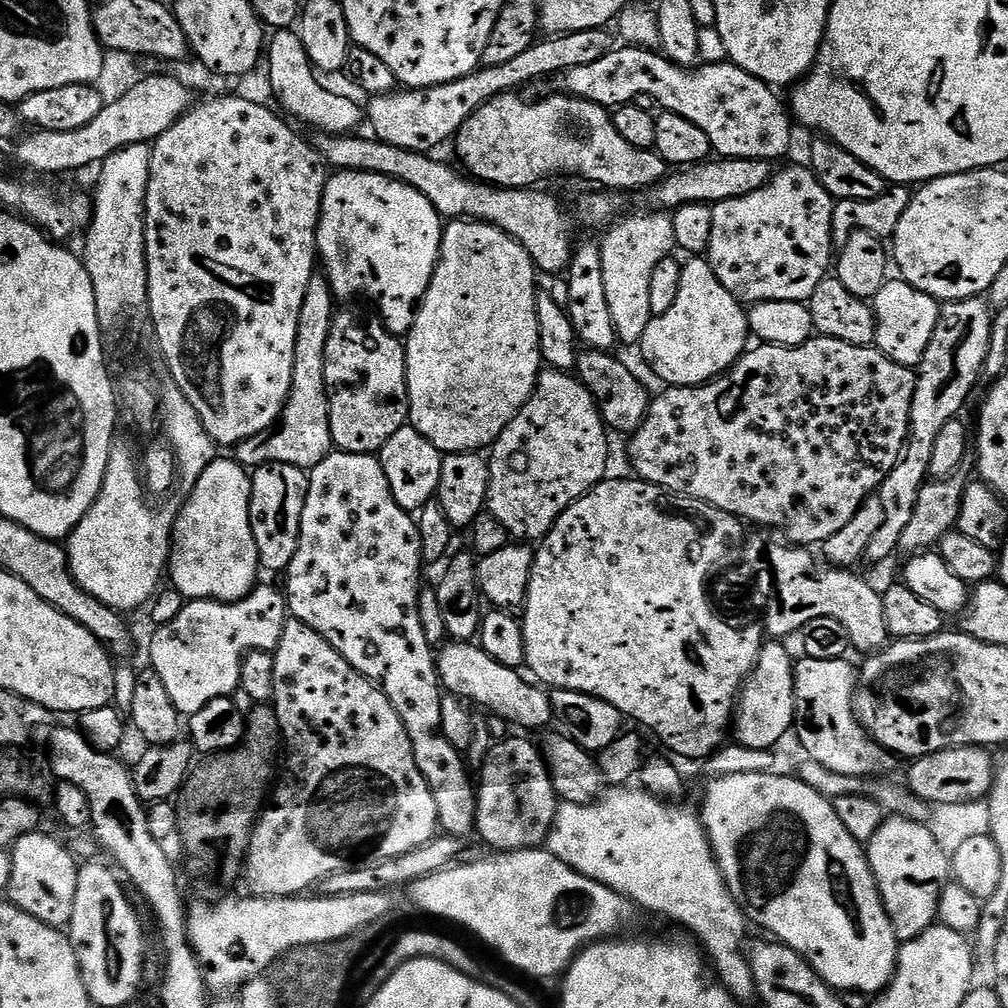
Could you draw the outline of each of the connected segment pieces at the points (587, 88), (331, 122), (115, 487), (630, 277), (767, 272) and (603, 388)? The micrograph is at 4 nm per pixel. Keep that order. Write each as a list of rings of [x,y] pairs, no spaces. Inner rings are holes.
[[[635,46],[617,47],[606,53],[598,62],[590,62],[590,66],[574,66],[569,72],[563,73],[563,91],[569,96],[577,96],[586,102],[601,104],[609,110],[631,105],[639,96],[649,96],[661,104],[664,112],[673,112],[676,116],[686,118],[698,126],[710,138],[715,155],[720,158],[750,158],[751,160],[766,160],[776,162],[779,156],[784,156],[792,148],[793,117],[789,109],[775,96],[773,85],[764,84],[754,74],[742,70],[736,64],[704,64],[693,70],[683,64],[676,64],[667,56],[651,48]]]
[[[276,30],[271,33],[266,44],[266,67],[273,83],[275,103],[281,104],[285,108],[283,111],[293,121],[301,120],[302,123],[317,128],[315,130],[317,133],[330,136],[347,136],[355,133],[360,123],[362,125],[365,123],[366,112],[361,105],[359,108],[350,97],[327,92],[320,85],[321,77],[317,69],[312,66],[312,60],[308,57],[308,51],[299,31]]]
[[[113,447],[96,504],[90,506],[82,522],[78,522],[78,526],[66,540],[68,569],[80,589],[121,614],[129,614],[128,612],[142,607],[144,603],[145,607],[157,595],[161,587],[160,579],[164,580],[166,576],[172,548],[173,517],[168,517],[164,512],[155,512],[144,501],[144,496],[146,497],[146,488],[142,483],[137,457],[135,460],[128,448]]]
[[[660,210],[651,214],[653,216],[636,216],[625,224],[612,226],[617,228],[609,227],[608,237],[600,244],[606,303],[610,305],[610,318],[614,318],[616,338],[621,345],[639,345],[642,334],[646,334],[646,326],[653,317],[650,310],[650,274],[654,274],[654,266],[669,259],[676,248],[672,216]]]
[[[811,167],[784,168],[775,173],[766,186],[726,202],[711,205],[714,230],[706,259],[718,282],[730,290],[737,300],[751,306],[762,302],[808,302],[818,286],[829,275],[834,264],[832,216],[836,204],[832,195],[818,182]]]
[[[583,349],[577,355],[575,371],[577,377],[591,390],[605,425],[611,431],[616,430],[628,436],[636,432],[645,420],[652,396],[639,378],[615,356],[596,349]]]

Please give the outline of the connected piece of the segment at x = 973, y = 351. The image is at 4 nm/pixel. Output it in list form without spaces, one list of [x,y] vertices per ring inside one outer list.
[[[972,297],[966,300],[953,301],[949,307],[941,309],[939,325],[935,330],[931,346],[927,348],[923,356],[916,377],[916,402],[912,406],[912,431],[910,433],[910,443],[901,459],[900,467],[888,477],[883,488],[879,489],[878,499],[884,507],[884,521],[882,526],[878,526],[878,531],[874,538],[870,538],[868,556],[871,559],[884,560],[887,556],[892,556],[900,548],[900,539],[910,526],[910,518],[914,514],[914,506],[918,502],[918,494],[924,488],[929,479],[928,471],[930,462],[934,458],[934,444],[938,442],[938,434],[950,423],[961,415],[964,403],[972,396],[972,391],[976,388],[976,382],[984,374],[984,366],[987,354],[990,350],[992,323],[994,310],[985,297]]]

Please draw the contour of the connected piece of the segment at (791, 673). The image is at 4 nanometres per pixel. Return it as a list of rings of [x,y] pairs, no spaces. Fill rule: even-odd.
[[[768,642],[765,643],[764,647],[760,649],[760,657],[756,663],[756,669],[752,672],[751,676],[748,677],[739,697],[738,697],[738,711],[734,716],[734,736],[737,736],[739,747],[742,748],[753,748],[754,750],[762,750],[767,748],[769,750],[775,749],[776,743],[783,738],[784,735],[791,733],[793,731],[794,725],[796,723],[796,669],[794,667],[794,656],[791,656],[786,649],[783,648],[783,643],[780,642]]]

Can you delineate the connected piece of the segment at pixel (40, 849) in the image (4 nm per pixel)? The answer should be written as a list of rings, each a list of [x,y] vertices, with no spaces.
[[[37,830],[18,838],[18,842],[13,844],[10,849],[10,857],[12,856],[12,881],[9,882],[8,893],[6,893],[7,899],[11,903],[17,904],[23,912],[38,918],[38,922],[61,930],[67,929],[71,925],[81,870],[77,857],[69,849],[68,852],[54,837],[47,836],[44,830]]]

